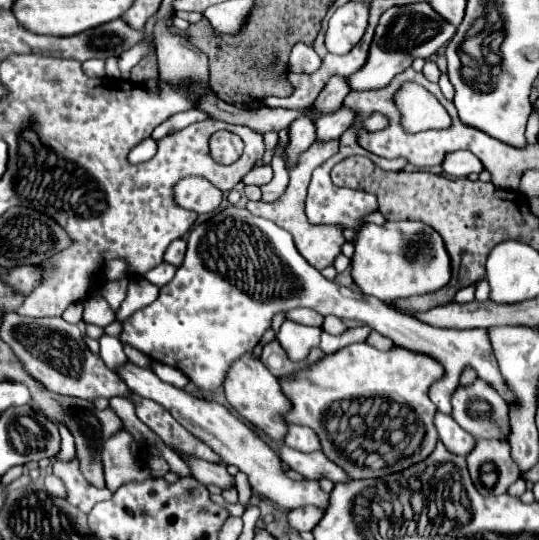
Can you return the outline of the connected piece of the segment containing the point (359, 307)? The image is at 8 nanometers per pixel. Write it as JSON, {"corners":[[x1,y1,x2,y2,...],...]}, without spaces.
{"corners":[[229,205,209,221,193,227,187,239,185,261,177,269,173,281,161,287,159,297,151,305,135,311,123,321,119,341,137,351,149,349,143,351,147,357,181,369,195,385,213,391,223,385,229,365,261,341,263,333,271,327,273,315,297,307,309,307,317,313,337,311,321,315,363,321,371,329,393,339,395,345,435,357,445,373,431,385,429,397,441,413,449,415,452,412,451,397,459,387,459,377,465,367,475,369,507,403,515,403,515,393,507,389,507,383,499,373,487,329,437,329,387,309,387,305,375,297,327,281,299,255,291,233,235,205]]}

